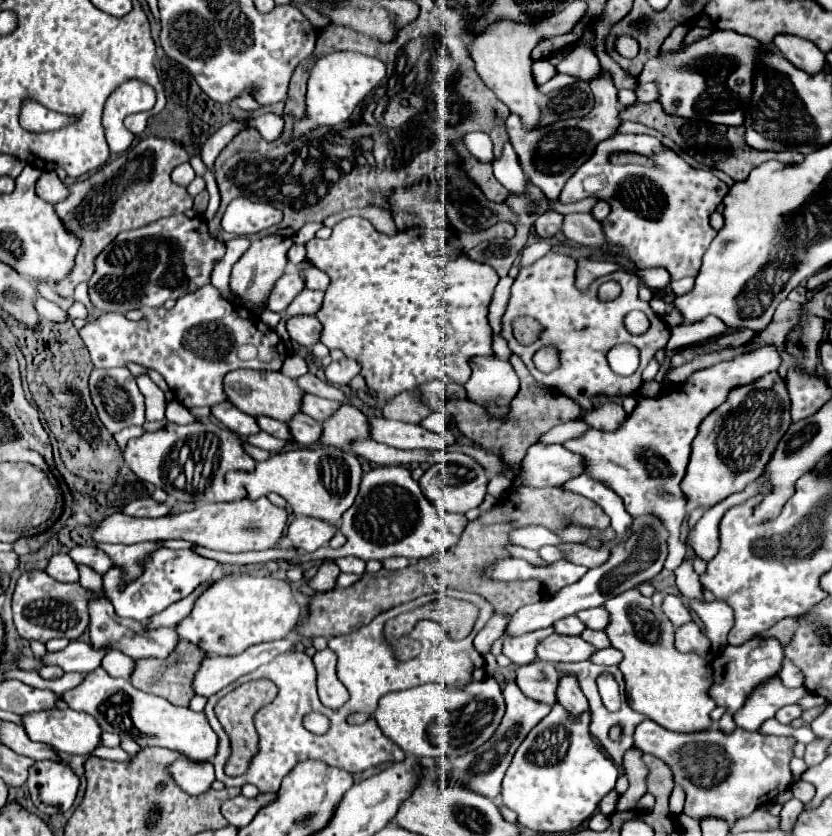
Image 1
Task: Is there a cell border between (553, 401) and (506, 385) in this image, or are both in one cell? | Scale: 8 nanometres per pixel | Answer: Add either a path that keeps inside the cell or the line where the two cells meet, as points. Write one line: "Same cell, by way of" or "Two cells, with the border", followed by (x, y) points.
Two cells, with the border (509, 359), (519, 378), (518, 393), (512, 398), (509, 405)

